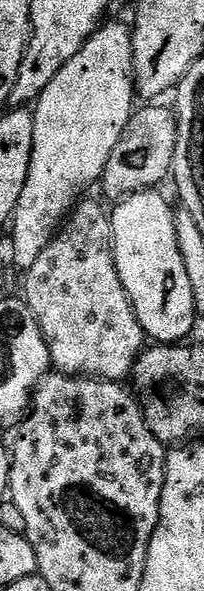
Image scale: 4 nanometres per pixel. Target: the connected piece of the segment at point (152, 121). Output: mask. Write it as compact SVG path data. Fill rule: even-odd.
M143 106L132 114L125 133L121 133L121 141L117 141L113 153L109 153L109 161L103 170L101 188L111 201L122 201L139 191L158 188L158 183L172 174L177 149L176 114L170 106Z

